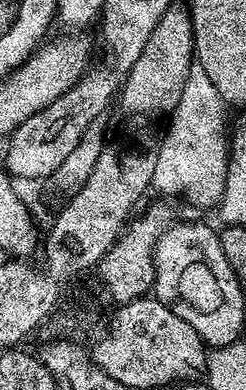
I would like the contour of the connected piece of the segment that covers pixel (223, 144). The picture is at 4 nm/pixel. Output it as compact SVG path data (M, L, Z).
M197 62L190 67L188 81L176 109L167 119L166 134L157 145L156 166L153 167L153 189L170 196L182 196L190 203L204 208L219 205L222 200L224 186L227 184L227 163L230 160L229 137L226 132L226 104L222 100L212 78L204 72Z

